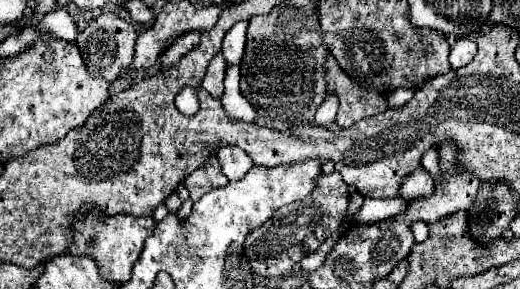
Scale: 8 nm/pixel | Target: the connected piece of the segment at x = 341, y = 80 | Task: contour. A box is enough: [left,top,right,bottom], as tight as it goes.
[325,55,387,129]

